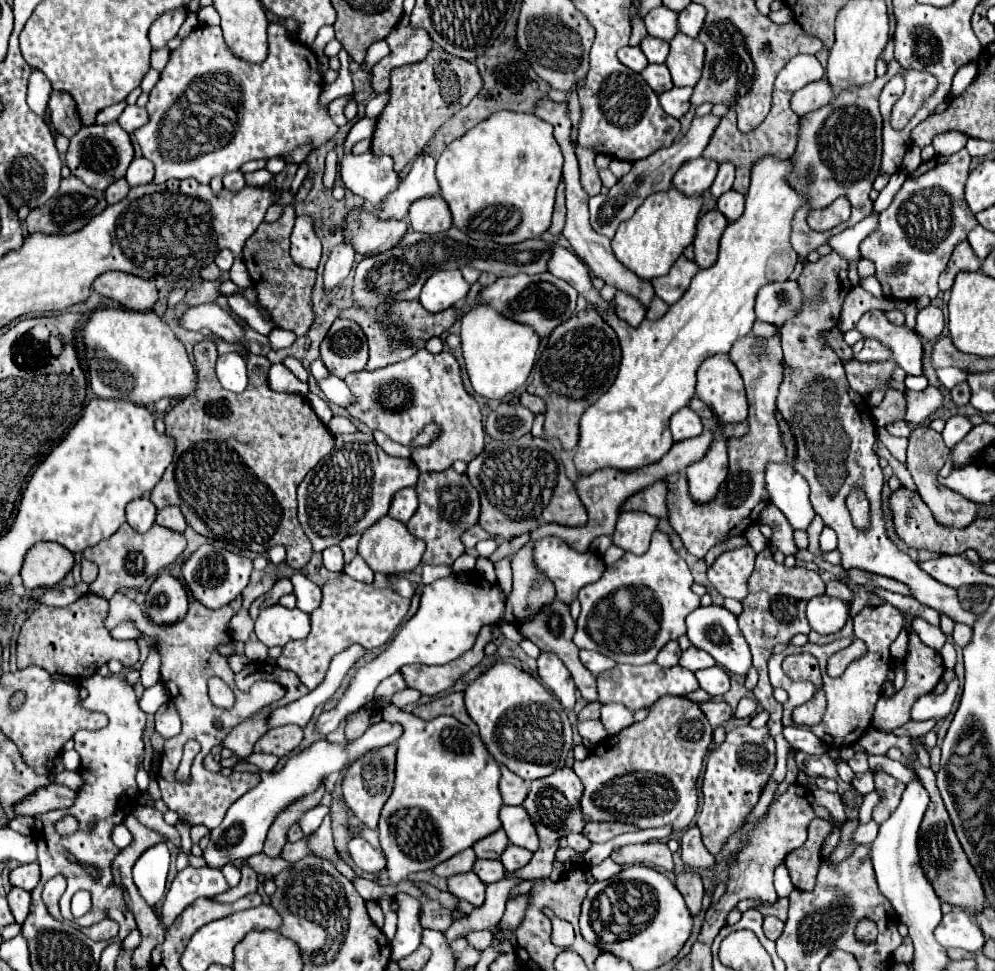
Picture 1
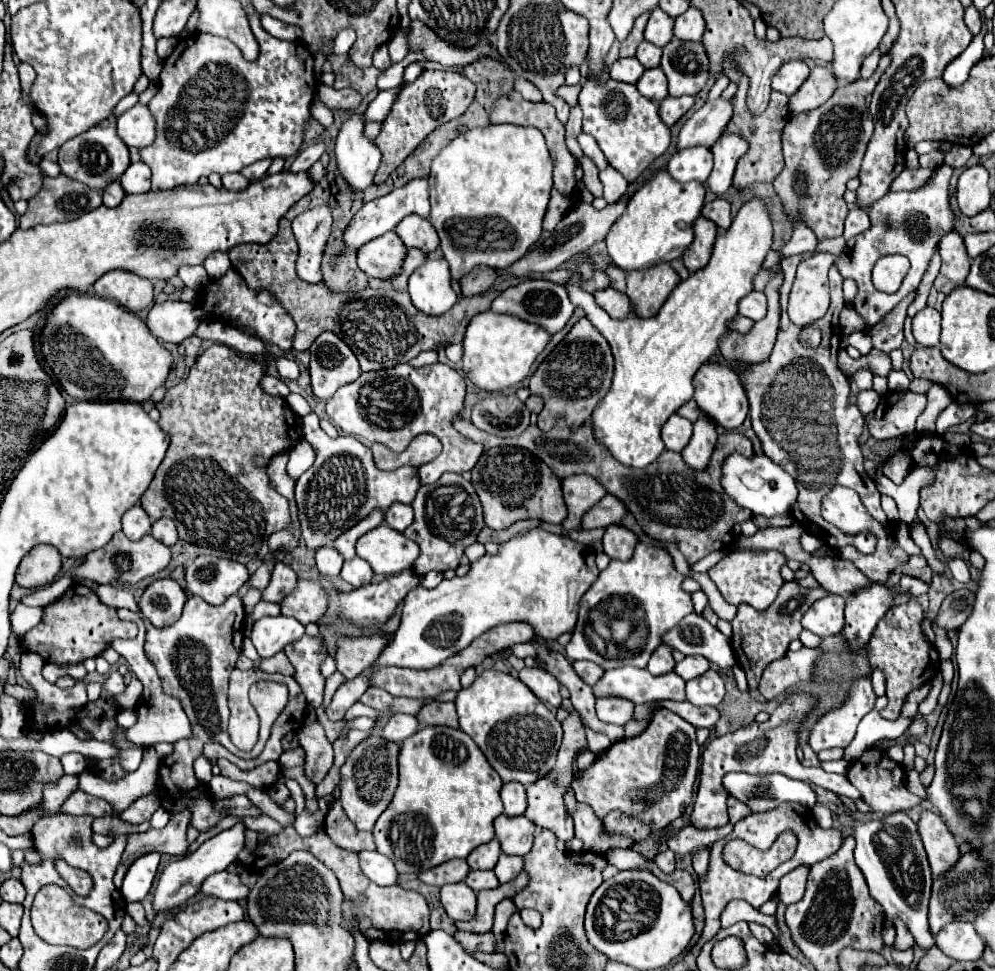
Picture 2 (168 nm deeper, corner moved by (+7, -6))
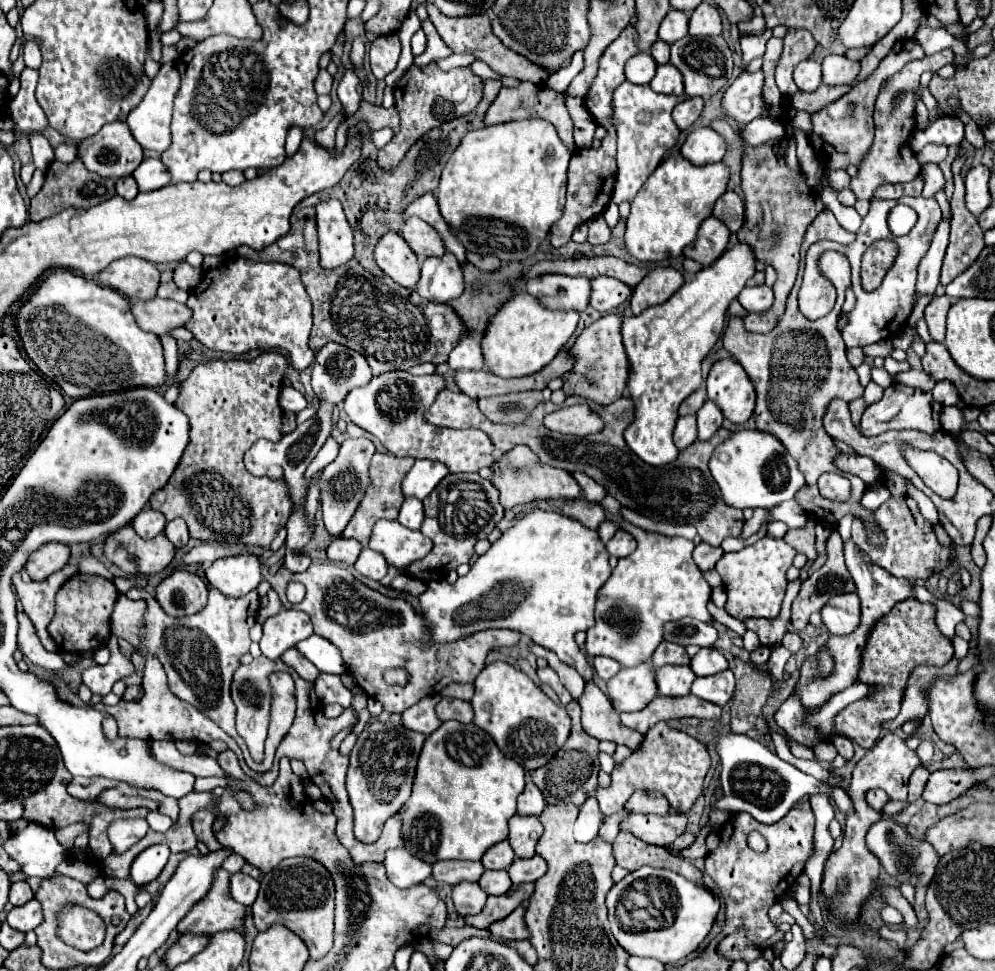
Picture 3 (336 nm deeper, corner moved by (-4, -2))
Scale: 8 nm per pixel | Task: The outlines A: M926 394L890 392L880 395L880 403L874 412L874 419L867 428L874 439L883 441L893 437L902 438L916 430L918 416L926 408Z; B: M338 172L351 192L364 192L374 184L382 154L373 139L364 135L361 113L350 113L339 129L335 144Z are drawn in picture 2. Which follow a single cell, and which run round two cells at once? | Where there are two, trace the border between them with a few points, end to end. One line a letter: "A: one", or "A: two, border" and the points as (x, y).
A: one
B: one

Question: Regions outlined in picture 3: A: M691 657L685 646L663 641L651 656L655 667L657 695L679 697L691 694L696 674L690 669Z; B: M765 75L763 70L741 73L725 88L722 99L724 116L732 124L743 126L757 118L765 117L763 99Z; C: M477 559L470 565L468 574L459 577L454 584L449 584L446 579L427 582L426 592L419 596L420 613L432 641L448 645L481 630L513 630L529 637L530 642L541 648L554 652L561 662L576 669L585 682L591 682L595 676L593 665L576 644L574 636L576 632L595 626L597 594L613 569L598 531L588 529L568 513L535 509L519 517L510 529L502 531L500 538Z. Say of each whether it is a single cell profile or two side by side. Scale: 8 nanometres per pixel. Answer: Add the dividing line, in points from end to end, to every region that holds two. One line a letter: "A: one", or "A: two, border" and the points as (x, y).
A: two, border (688, 665), (666, 664), (655, 668)
B: one
C: one

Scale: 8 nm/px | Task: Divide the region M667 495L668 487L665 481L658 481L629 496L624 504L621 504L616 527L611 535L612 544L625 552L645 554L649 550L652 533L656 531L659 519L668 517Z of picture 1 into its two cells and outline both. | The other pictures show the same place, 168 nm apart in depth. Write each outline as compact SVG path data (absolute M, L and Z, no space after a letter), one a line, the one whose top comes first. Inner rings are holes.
M658 481L629 496L624 504L621 504L620 513L640 511L648 513L649 516L658 517L658 519L667 518L667 495L668 487L665 481Z
M630 511L618 515L612 544L625 552L642 555L649 550L652 533L659 524L658 517L649 516L646 512Z

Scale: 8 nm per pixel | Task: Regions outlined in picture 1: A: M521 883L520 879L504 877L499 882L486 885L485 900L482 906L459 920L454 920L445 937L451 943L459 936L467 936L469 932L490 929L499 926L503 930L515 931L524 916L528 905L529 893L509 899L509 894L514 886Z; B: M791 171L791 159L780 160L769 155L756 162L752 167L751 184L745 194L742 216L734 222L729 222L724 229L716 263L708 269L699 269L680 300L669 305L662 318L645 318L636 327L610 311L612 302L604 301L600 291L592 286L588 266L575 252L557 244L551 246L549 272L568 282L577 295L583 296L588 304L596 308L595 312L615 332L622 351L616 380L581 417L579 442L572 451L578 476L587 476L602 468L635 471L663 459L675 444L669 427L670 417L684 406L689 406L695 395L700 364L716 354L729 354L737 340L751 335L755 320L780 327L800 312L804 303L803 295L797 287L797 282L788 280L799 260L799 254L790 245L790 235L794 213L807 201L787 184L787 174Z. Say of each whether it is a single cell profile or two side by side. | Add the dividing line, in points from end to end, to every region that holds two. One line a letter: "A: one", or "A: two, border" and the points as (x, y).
A: two, border (508, 898), (503, 912), (498, 925)
B: two, border (787, 280), (765, 283), (757, 291), (754, 296), (754, 315), (757, 319)

